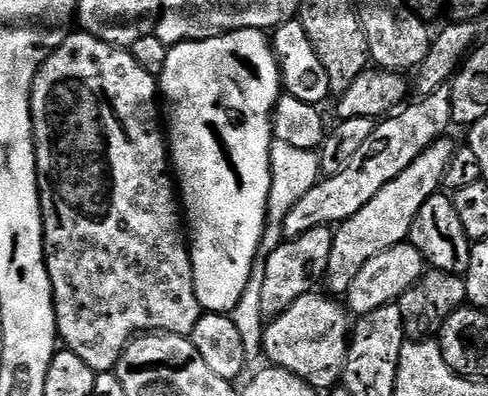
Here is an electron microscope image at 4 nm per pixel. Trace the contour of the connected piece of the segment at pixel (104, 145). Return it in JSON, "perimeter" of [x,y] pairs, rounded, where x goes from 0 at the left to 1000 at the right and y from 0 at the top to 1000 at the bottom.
{"perimeter":[[[166,73],[137,88],[133,104],[88,154],[86,172],[74,184],[61,227],[61,293],[70,318],[78,495],[86,520],[86,616],[94,641],[98,699],[107,720],[119,854],[131,869],[133,884],[156,891],[156,902],[164,902],[164,912],[172,912],[172,922],[180,922],[197,942],[232,939],[242,924],[258,869],[293,841],[338,841],[387,851],[393,831],[402,831],[402,811],[410,811],[418,790],[402,750],[385,583],[377,571],[377,533],[369,520],[369,492],[361,480],[359,444],[352,439],[336,311],[334,303],[332,311],[324,303],[324,280],[328,290],[328,220],[318,192],[287,174],[287,164],[264,126],[205,104]]]}

